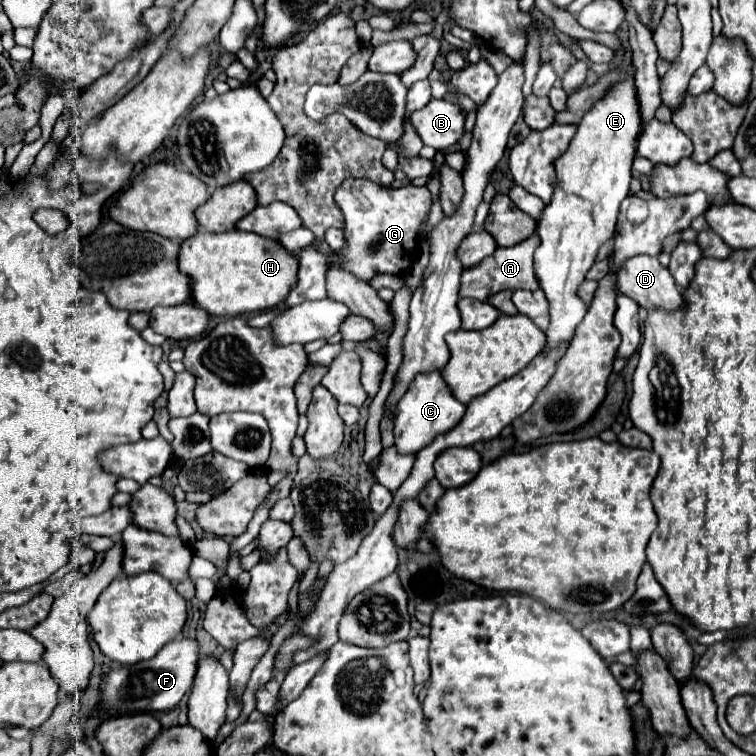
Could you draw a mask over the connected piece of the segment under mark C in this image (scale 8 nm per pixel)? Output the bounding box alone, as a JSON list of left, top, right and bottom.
[395,371,465,453]

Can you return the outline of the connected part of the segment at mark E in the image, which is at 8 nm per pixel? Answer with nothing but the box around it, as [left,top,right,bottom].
[535,61,641,347]

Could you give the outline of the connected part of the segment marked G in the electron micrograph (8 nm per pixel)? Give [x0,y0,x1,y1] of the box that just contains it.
[287,179,433,305]

